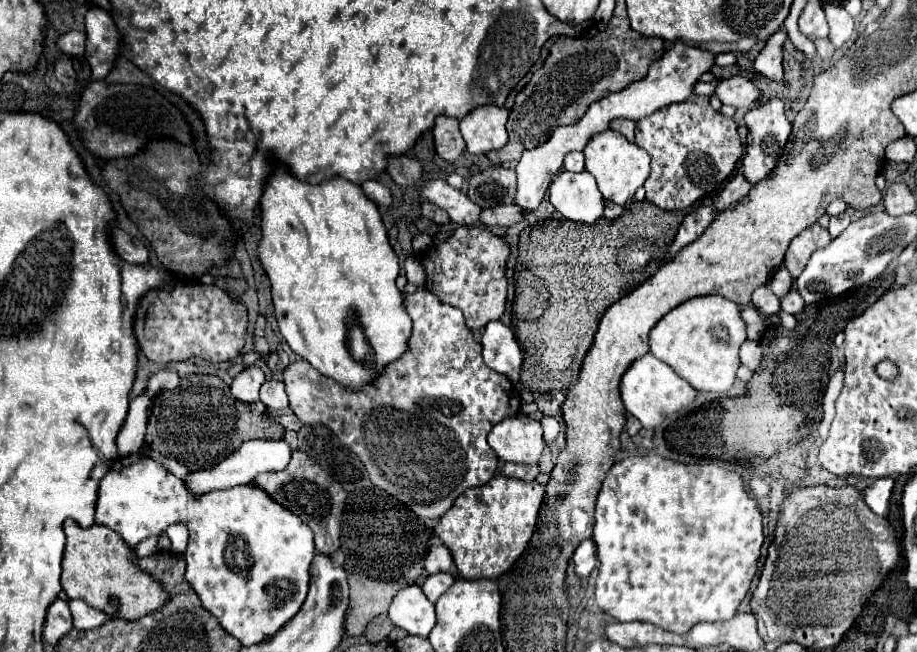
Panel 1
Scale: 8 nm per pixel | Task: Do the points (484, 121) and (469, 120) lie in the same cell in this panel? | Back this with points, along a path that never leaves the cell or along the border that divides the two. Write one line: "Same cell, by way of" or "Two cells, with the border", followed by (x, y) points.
Same cell, by way of (476, 123)

